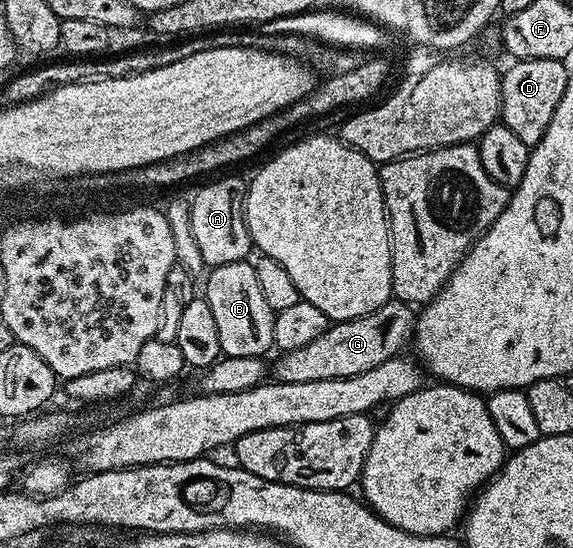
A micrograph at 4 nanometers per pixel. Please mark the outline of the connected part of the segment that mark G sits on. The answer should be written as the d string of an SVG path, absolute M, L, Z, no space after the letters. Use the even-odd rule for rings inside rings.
M391 298L366 316L331 323L324 334L308 342L308 346L281 353L277 357L279 360L272 364L273 379L280 382L324 382L328 378L352 378L352 374L364 374L364 370L372 370L372 366L380 366L399 355L405 349L402 347L411 343L415 319L416 312L411 305Z

